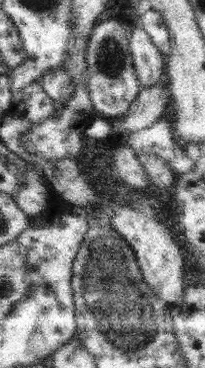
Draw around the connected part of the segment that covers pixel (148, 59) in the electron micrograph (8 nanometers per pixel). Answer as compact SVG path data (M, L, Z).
M138 25L129 36L129 51L141 89L159 82L165 72L165 56Z

